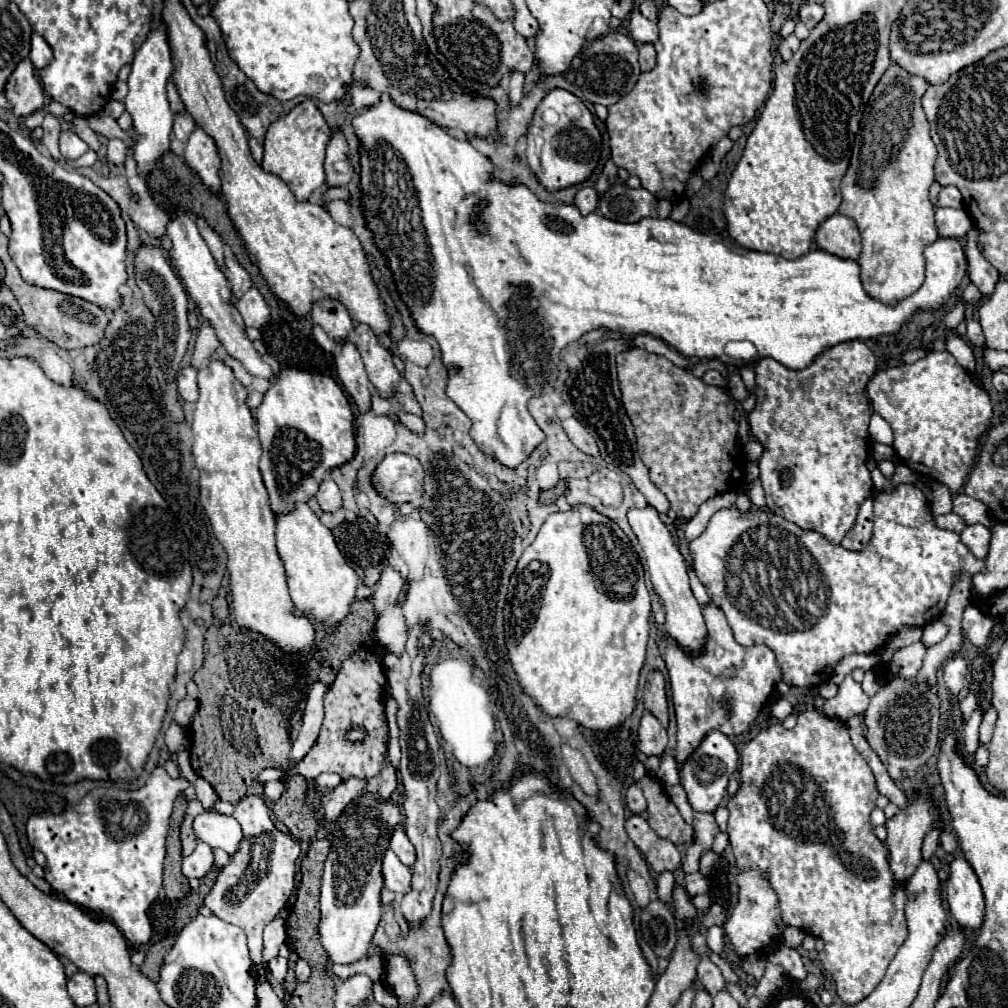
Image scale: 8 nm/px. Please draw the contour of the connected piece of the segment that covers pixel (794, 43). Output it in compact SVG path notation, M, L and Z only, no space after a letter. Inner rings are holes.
M790 34L788 38L784 38L778 46L778 52L780 52L782 60L790 60L792 54L798 50L798 46L800 46L800 38L796 34Z

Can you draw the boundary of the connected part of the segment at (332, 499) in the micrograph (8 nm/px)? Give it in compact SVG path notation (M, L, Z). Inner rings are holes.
M324 480L316 494L316 500L324 512L336 512L342 506L342 496L334 480Z

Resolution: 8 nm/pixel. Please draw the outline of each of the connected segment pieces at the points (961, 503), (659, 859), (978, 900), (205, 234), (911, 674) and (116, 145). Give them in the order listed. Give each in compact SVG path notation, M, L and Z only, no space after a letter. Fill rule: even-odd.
M958 494L954 498L954 512L960 514L966 520L966 524L984 524L984 526L994 524L988 508L976 498L970 498L966 494Z
M632 814L626 820L626 832L630 840L644 852L648 864L654 868L654 872L674 870L680 864L680 852L678 848L660 836L648 826L646 818L640 814Z
M954 856L946 880L946 900L952 918L968 932L980 930L984 920L984 894L980 882L964 856Z
M198 218L196 220L198 222L198 230L200 230L200 234L202 234L202 238L206 240L206 244L208 244L208 248L210 248L210 252L212 252L212 256L214 256L214 260L216 260L216 264L218 264L218 268L222 270L222 272L226 272L226 262L224 262L224 244L222 244L222 240L220 240L220 236L202 220L202 218Z
M922 642L910 644L906 648L900 648L894 652L894 656L888 660L884 668L884 678L886 680L894 680L894 678L902 678L902 680L910 680L916 678L918 670L922 668L922 660L926 656L926 646Z
M112 138L108 142L108 160L116 166L120 166L124 162L124 156L126 156L126 144L118 138Z

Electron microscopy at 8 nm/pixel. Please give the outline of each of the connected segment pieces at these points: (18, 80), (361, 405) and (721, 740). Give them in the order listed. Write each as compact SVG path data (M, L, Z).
M28 58L22 60L16 66L16 70L12 72L4 94L12 102L14 112L18 116L30 116L42 108L44 90L42 90L40 78L36 74L36 68L32 66L32 62Z
M346 340L340 342L338 352L334 356L338 378L342 380L346 392L352 396L358 412L364 412L370 408L370 390L368 390L368 376L362 364L362 358L358 354L358 348L354 342Z
M718 730L708 732L704 742L690 754L690 758L680 768L680 784L688 794L688 802L698 812L714 812L726 794L730 774L738 766L738 752L730 738Z

